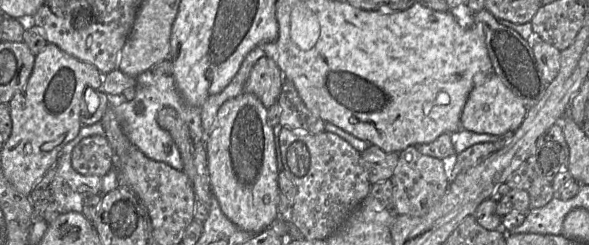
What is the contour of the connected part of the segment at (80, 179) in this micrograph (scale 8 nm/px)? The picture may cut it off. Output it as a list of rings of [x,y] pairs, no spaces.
[[[100,121],[89,126],[82,125],[78,135],[59,152],[56,172],[50,184],[50,190],[60,213],[70,211],[81,213],[86,198],[101,193],[101,177],[82,175],[71,165],[73,148],[83,138],[93,135],[105,135]]]

